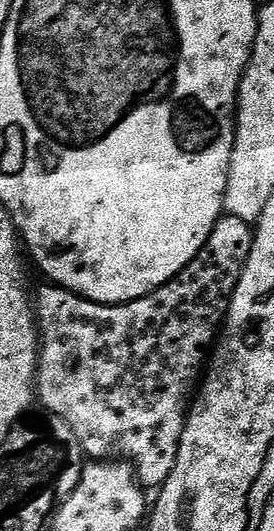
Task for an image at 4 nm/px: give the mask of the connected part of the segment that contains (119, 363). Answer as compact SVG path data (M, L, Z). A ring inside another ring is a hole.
M226 214L219 217L215 223L213 234L201 246L197 258L181 270L165 286L153 290L145 298L137 298L128 304L98 304L92 300L83 300L68 288L61 288L57 284L50 282L44 283L44 288L34 293L33 311L39 330L39 365L35 371L35 391L37 393L38 403L44 404L46 411L50 415L61 418L73 430L77 442L82 446L84 453L92 461L98 462L111 457L119 457L124 461L130 462L139 478L140 484L147 490L158 490L163 487L163 483L173 474L173 466L177 466L177 450L181 442L181 434L187 425L187 413L193 403L193 397L201 383L201 377L205 372L205 365L209 359L209 353L220 335L221 329L227 319L227 311L231 305L233 294L237 290L237 282L243 273L245 262L249 258L249 250L253 246L253 228L252 225L245 223L241 218L228 216Z

